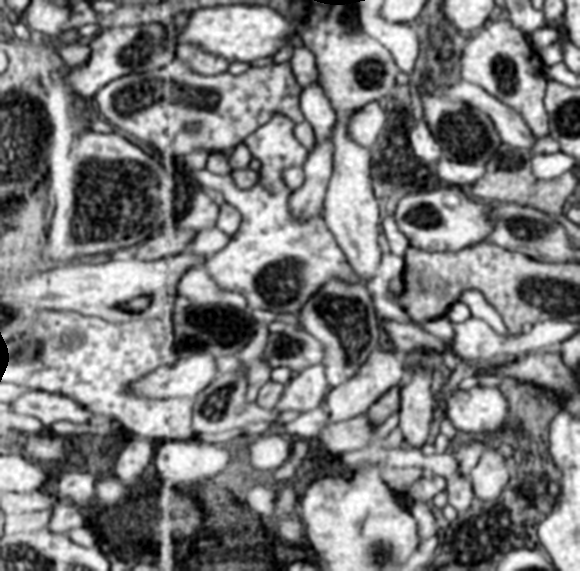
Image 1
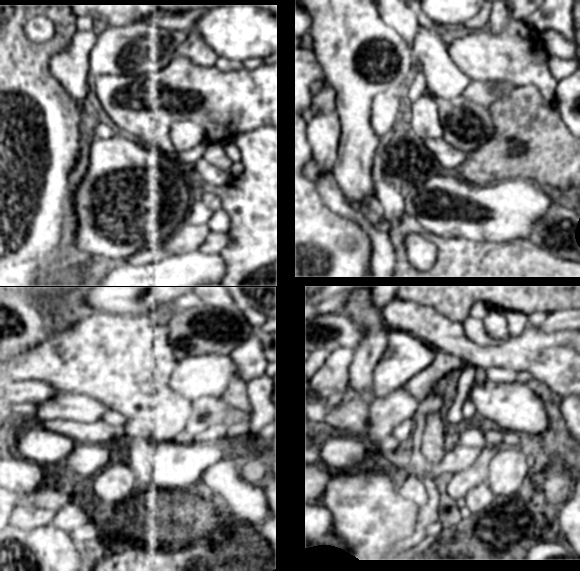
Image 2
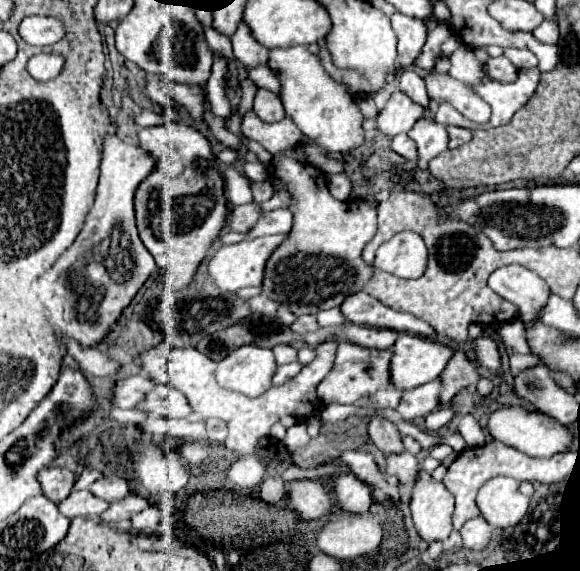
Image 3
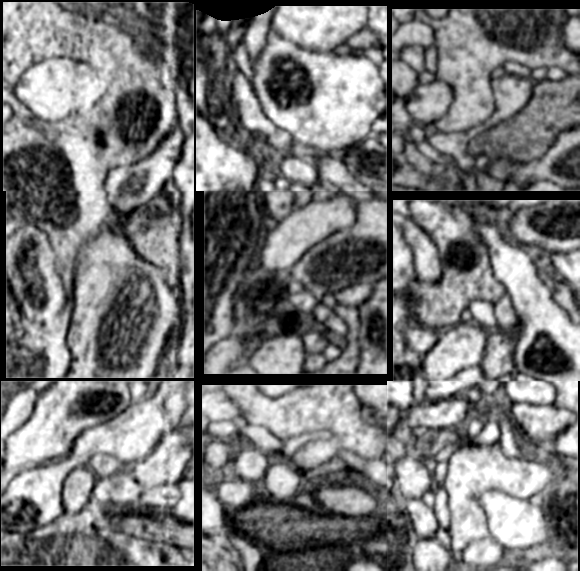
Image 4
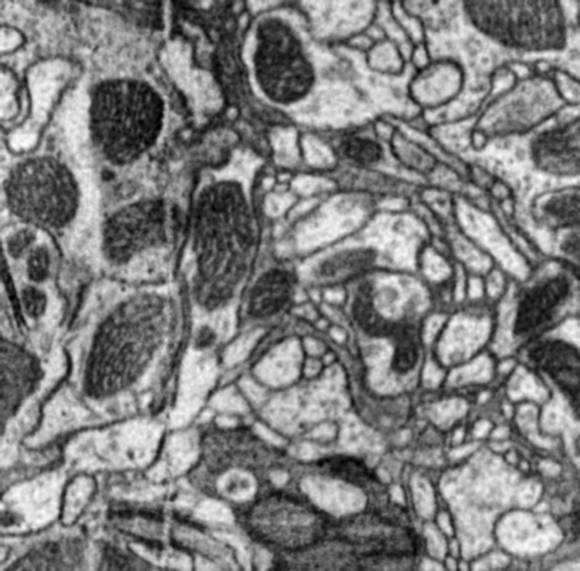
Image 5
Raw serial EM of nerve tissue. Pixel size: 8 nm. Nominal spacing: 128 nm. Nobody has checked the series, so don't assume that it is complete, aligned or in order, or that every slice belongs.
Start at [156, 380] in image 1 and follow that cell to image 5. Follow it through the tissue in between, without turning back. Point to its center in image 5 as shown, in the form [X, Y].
[282, 365]

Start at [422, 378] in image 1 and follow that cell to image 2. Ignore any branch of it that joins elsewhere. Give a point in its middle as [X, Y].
[433, 448]

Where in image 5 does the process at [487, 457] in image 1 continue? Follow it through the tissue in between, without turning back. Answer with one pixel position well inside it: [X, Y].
[523, 535]

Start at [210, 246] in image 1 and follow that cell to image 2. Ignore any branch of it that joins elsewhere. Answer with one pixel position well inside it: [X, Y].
[216, 242]

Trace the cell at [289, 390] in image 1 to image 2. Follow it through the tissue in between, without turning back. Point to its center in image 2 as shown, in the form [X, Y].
[333, 378]

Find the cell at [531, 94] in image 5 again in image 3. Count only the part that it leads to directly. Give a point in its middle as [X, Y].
[573, 104]

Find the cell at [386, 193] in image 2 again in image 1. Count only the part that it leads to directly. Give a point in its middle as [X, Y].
[398, 244]

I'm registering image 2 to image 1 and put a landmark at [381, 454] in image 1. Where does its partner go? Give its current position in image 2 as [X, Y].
[395, 442]

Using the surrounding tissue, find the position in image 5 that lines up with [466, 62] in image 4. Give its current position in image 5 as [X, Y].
[461, 54]

